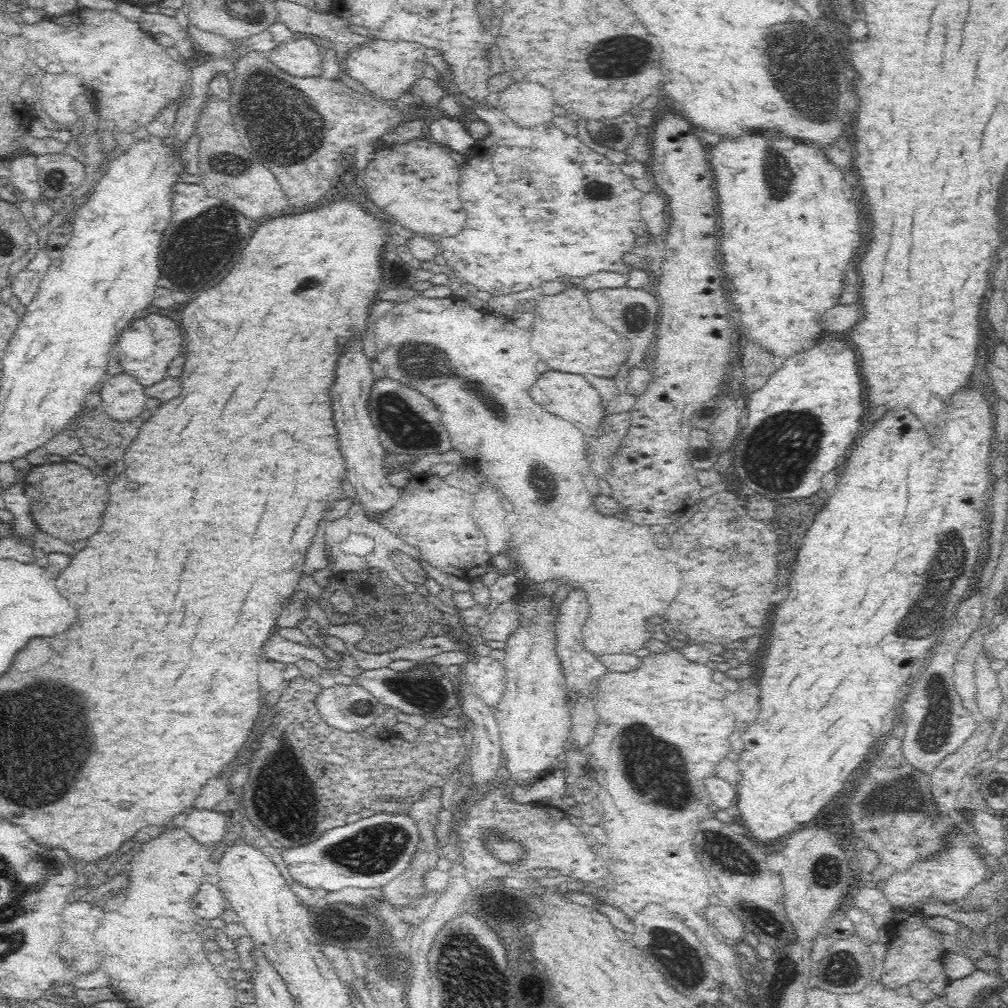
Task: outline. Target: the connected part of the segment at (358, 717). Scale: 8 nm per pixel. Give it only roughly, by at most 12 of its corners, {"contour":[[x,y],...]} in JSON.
{"contour":[[352,680],[323,687],[314,704],[322,721],[371,730],[387,708]]}

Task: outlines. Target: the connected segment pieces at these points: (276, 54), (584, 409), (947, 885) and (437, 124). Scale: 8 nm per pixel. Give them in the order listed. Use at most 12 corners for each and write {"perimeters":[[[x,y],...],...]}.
{"perimeters":[[[305,35],[266,53],[290,76],[322,72],[321,45]],[[544,372],[530,394],[584,432],[606,412],[578,374]],[[962,808],[944,848],[884,880],[894,908],[926,900],[953,909],[988,880]],[[450,117],[429,119],[430,138],[466,154],[472,136],[466,123]]]}

